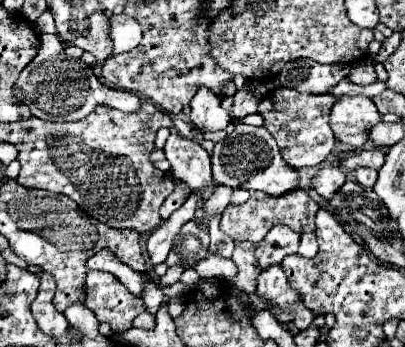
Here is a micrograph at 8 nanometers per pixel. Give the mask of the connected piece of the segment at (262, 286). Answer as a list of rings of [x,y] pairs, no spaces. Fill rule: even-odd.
[[[273,264],[271,268],[267,268],[259,280],[257,280],[257,290],[255,294],[259,294],[259,298],[269,300],[271,310],[279,308],[279,310],[287,310],[293,316],[293,326],[299,330],[309,328],[309,324],[313,322],[313,314],[311,310],[307,310],[299,298],[299,294],[289,288],[287,276],[283,272],[283,268],[279,264]]]

